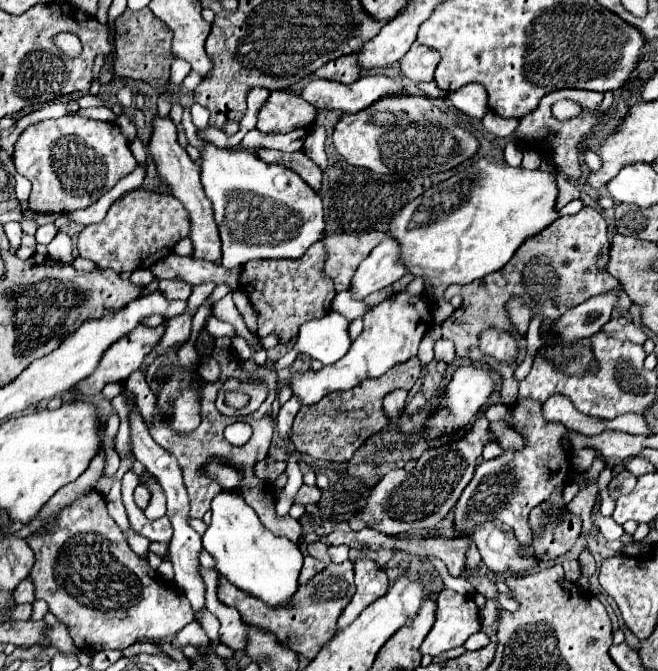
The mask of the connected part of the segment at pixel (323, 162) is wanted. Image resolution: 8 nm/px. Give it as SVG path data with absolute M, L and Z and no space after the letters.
M314 124L310 136L308 136L306 142L304 142L304 152L306 152L322 170L326 170L326 166L328 166L328 158L326 158L326 152L324 152L324 140L326 140L326 126Z

